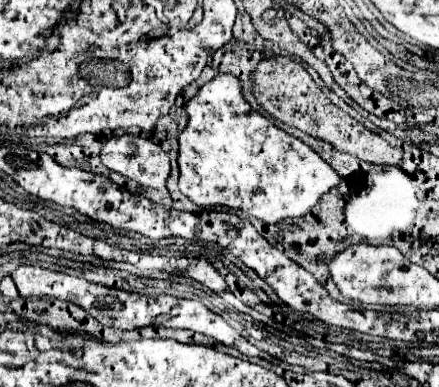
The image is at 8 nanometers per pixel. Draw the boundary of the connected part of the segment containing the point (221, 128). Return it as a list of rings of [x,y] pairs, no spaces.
[[[218,74],[214,76],[210,82],[206,82],[198,94],[194,98],[190,98],[190,102],[186,104],[186,112],[188,112],[188,126],[186,130],[180,134],[180,152],[178,152],[178,166],[180,166],[180,192],[184,196],[188,196],[194,204],[198,206],[224,206],[224,208],[232,208],[232,210],[240,210],[264,224],[278,224],[280,220],[284,218],[298,218],[298,216],[304,216],[306,212],[310,212],[310,208],[314,208],[314,204],[318,204],[318,200],[330,192],[332,188],[338,188],[338,184],[342,182],[342,178],[330,168],[328,162],[324,162],[322,156],[318,156],[318,152],[314,152],[310,146],[306,146],[300,138],[280,130],[278,126],[274,126],[268,118],[264,118],[262,114],[258,114],[256,110],[250,108],[250,104],[246,102],[244,98],[244,92],[242,92],[242,84],[240,80],[234,76],[234,74]]]

